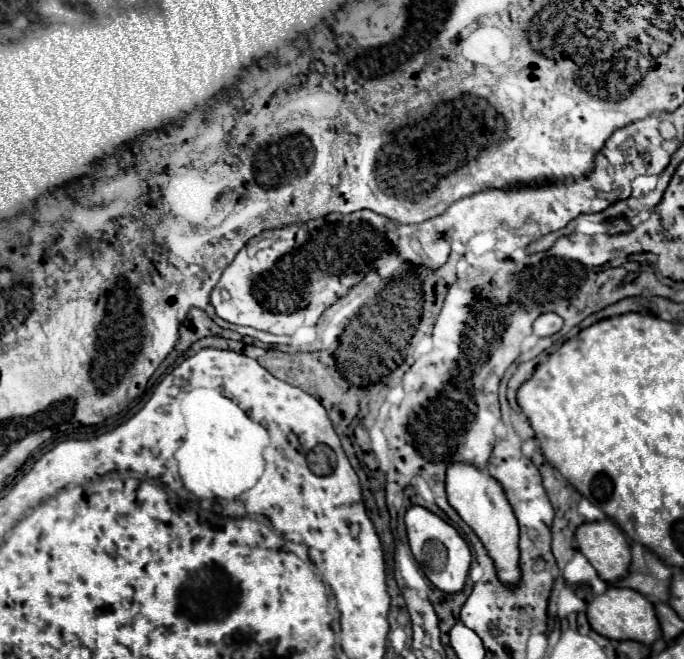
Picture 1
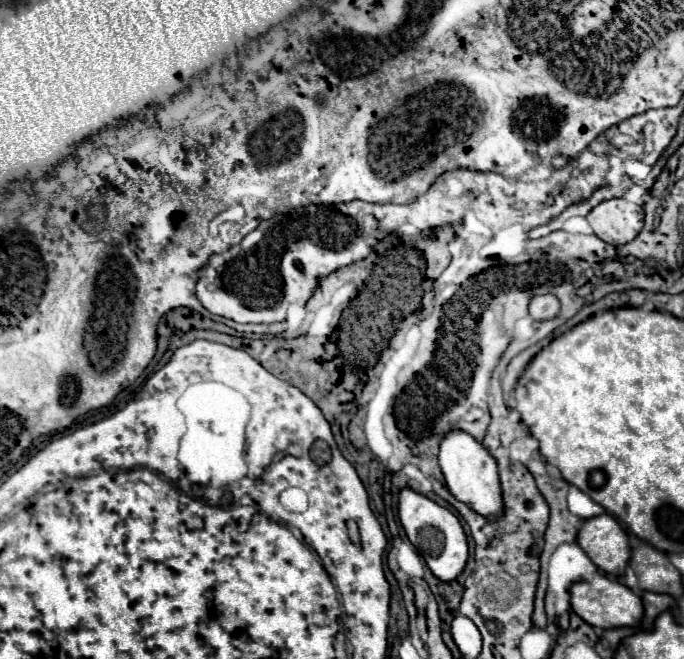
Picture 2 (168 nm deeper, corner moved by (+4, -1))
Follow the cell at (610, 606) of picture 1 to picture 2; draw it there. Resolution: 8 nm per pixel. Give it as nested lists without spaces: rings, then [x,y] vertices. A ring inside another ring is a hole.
[[[596,573],[592,581],[580,581],[574,583],[570,589],[570,605],[576,615],[580,615],[588,625],[598,629],[612,629],[612,627],[636,627],[642,619],[644,607],[642,599],[634,595],[626,585],[608,579],[604,573]],[[590,591],[596,591],[598,597],[590,599]]]

